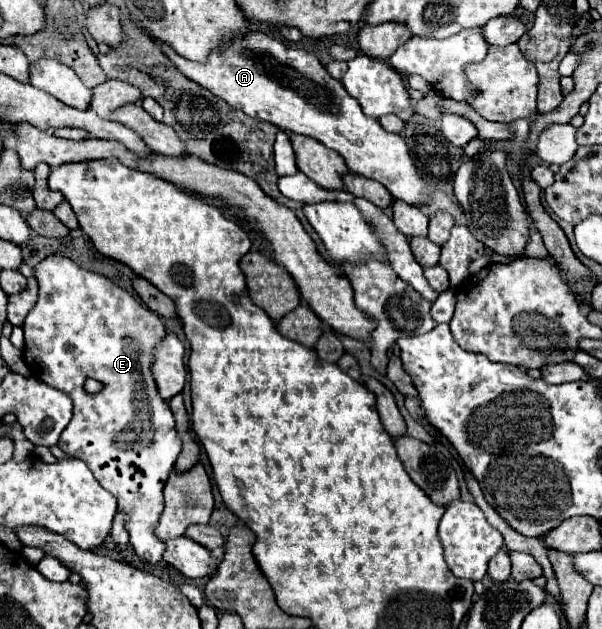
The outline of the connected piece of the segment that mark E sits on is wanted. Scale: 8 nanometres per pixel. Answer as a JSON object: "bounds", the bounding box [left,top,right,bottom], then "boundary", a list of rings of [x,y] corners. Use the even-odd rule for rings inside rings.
{"bounds":[23,253,181,565],"boundary":[[[59,253],[45,257],[35,267],[35,277],[39,283],[39,299],[23,323],[23,357],[35,379],[67,393],[73,399],[73,419],[65,427],[57,445],[69,457],[89,463],[101,487],[119,499],[119,511],[129,515],[127,531],[131,547],[141,561],[155,565],[161,561],[165,547],[163,541],[155,537],[153,529],[159,519],[159,511],[163,511],[163,487],[175,465],[175,459],[181,453],[181,439],[175,431],[175,419],[169,405],[159,399],[149,371],[151,351],[165,335],[165,325],[159,315],[141,305],[129,291],[115,285],[105,275],[81,269],[75,261]],[[87,377],[103,383],[103,389],[97,395],[89,395],[83,389]]]}

